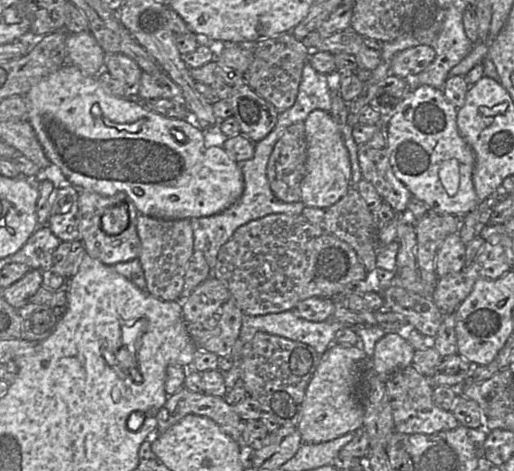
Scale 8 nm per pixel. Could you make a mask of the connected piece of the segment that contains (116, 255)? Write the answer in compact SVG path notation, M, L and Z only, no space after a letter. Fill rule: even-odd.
M79 190L78 205L80 240L88 255L98 259L107 266L114 266L120 262L138 259L141 252L141 243L137 232L137 217L140 213L125 193L119 192L114 196L103 196L87 190ZM121 203L128 208L129 225L118 235L108 235L102 230L101 217L108 208Z

